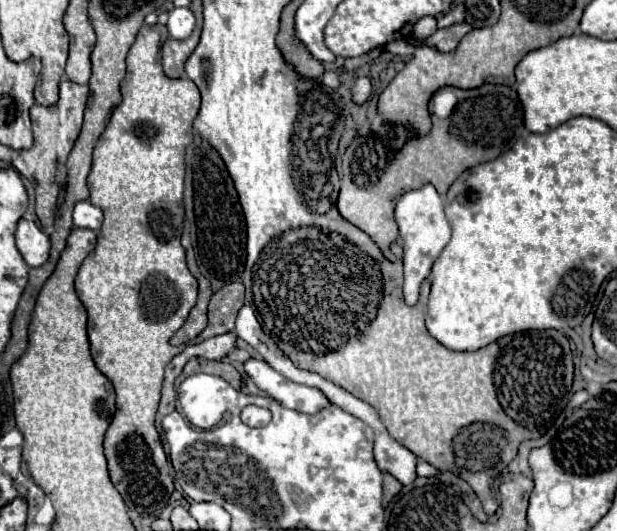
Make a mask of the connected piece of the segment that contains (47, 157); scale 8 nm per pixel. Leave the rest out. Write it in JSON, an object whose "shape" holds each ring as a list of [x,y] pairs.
{"shape":[[[67,77],[61,79],[59,89],[61,89],[59,101],[51,107],[43,107],[43,105],[31,107],[35,147],[22,151],[13,150],[11,157],[7,157],[7,162],[10,162],[22,177],[35,181],[35,195],[37,195],[35,211],[37,211],[37,217],[43,227],[51,227],[55,221],[57,195],[61,191],[61,185],[65,185],[65,159],[67,159],[69,151],[73,149],[75,139],[79,137],[79,131],[83,125],[83,111],[85,111],[85,103],[89,97],[87,85],[77,85],[77,83],[69,81]]]}

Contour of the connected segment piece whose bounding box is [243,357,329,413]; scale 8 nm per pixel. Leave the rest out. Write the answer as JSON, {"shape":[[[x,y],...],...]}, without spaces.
{"shape":[[[249,357],[245,363],[245,373],[249,379],[263,389],[267,395],[271,395],[275,401],[279,401],[283,407],[301,411],[301,413],[317,413],[329,405],[323,393],[319,393],[313,387],[293,383],[285,379],[281,373],[271,369],[265,361]]]}

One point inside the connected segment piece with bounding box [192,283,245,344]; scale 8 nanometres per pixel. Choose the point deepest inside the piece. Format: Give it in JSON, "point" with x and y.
{"point":[223,308]}

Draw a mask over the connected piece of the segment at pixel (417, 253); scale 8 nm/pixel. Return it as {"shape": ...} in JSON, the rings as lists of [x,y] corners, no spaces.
{"shape":[[[423,185],[421,189],[405,193],[397,207],[395,207],[395,219],[399,225],[401,241],[403,241],[403,263],[405,263],[405,283],[403,283],[403,295],[407,305],[415,305],[419,299],[419,287],[423,279],[429,275],[433,261],[439,257],[441,249],[451,239],[451,227],[443,213],[443,199],[435,191],[433,185]]]}

